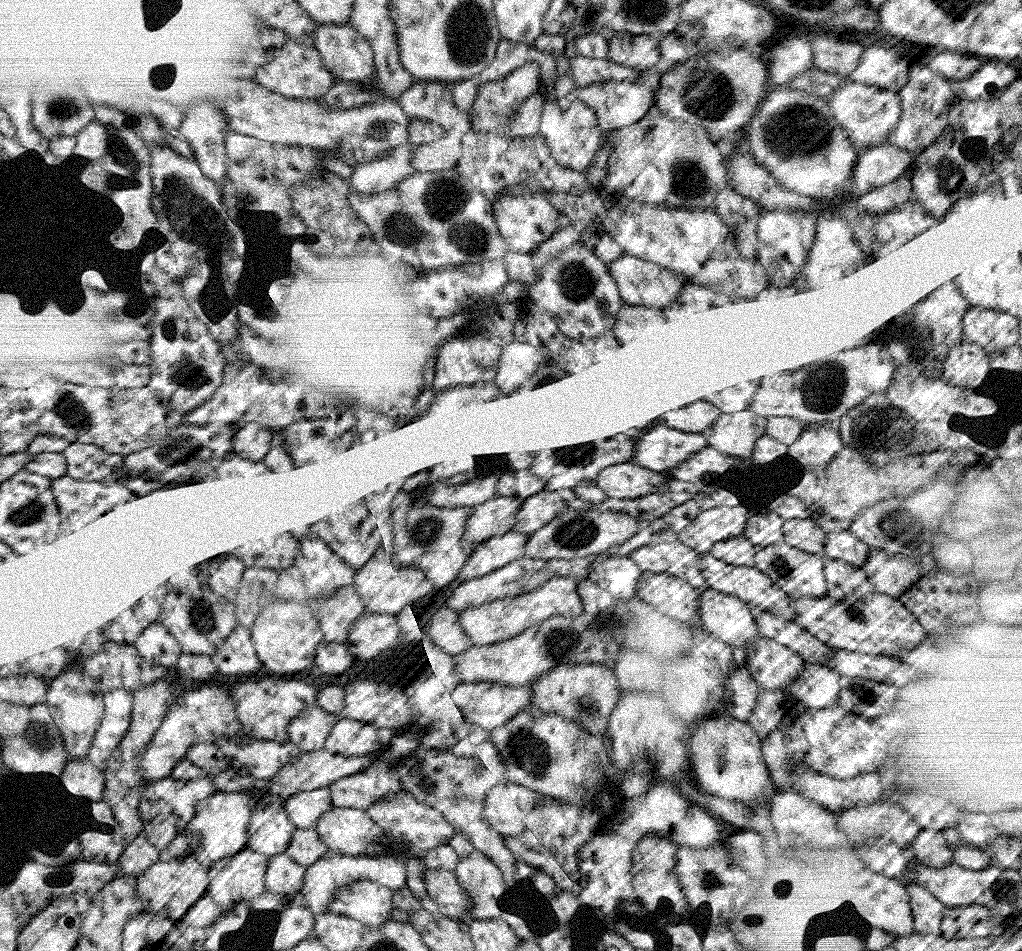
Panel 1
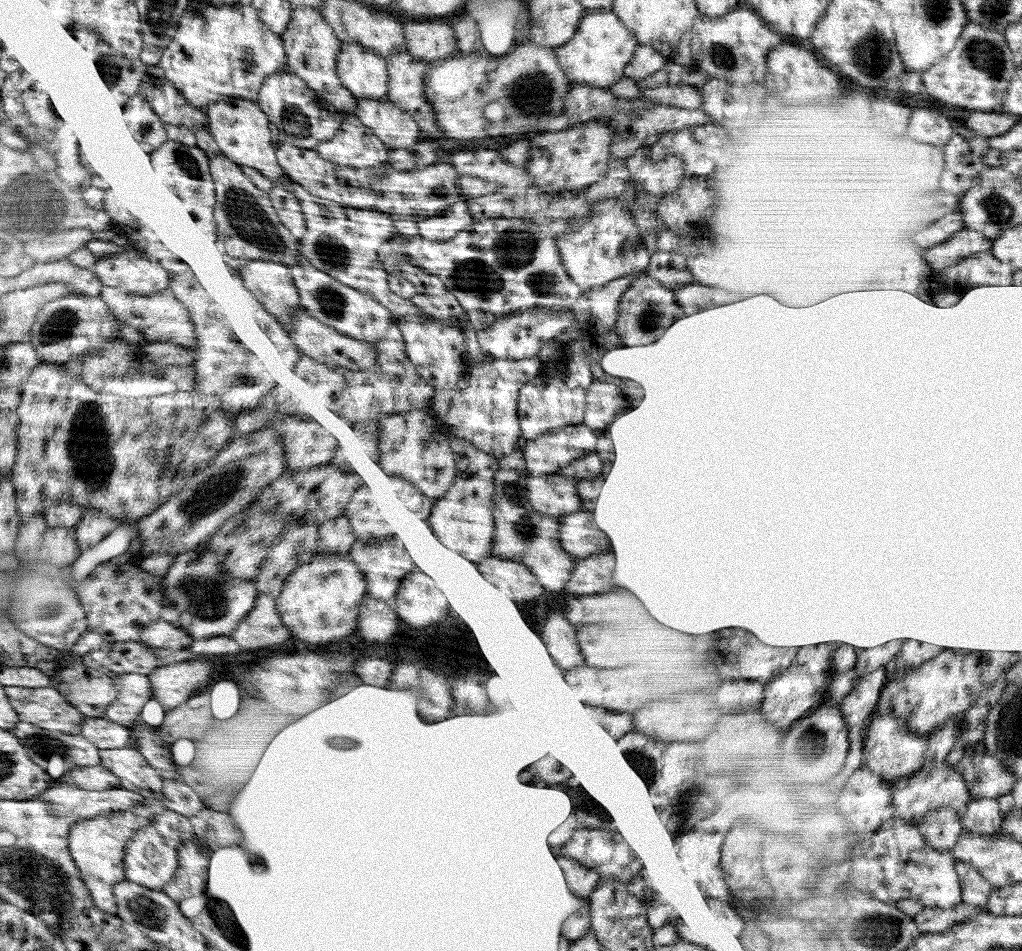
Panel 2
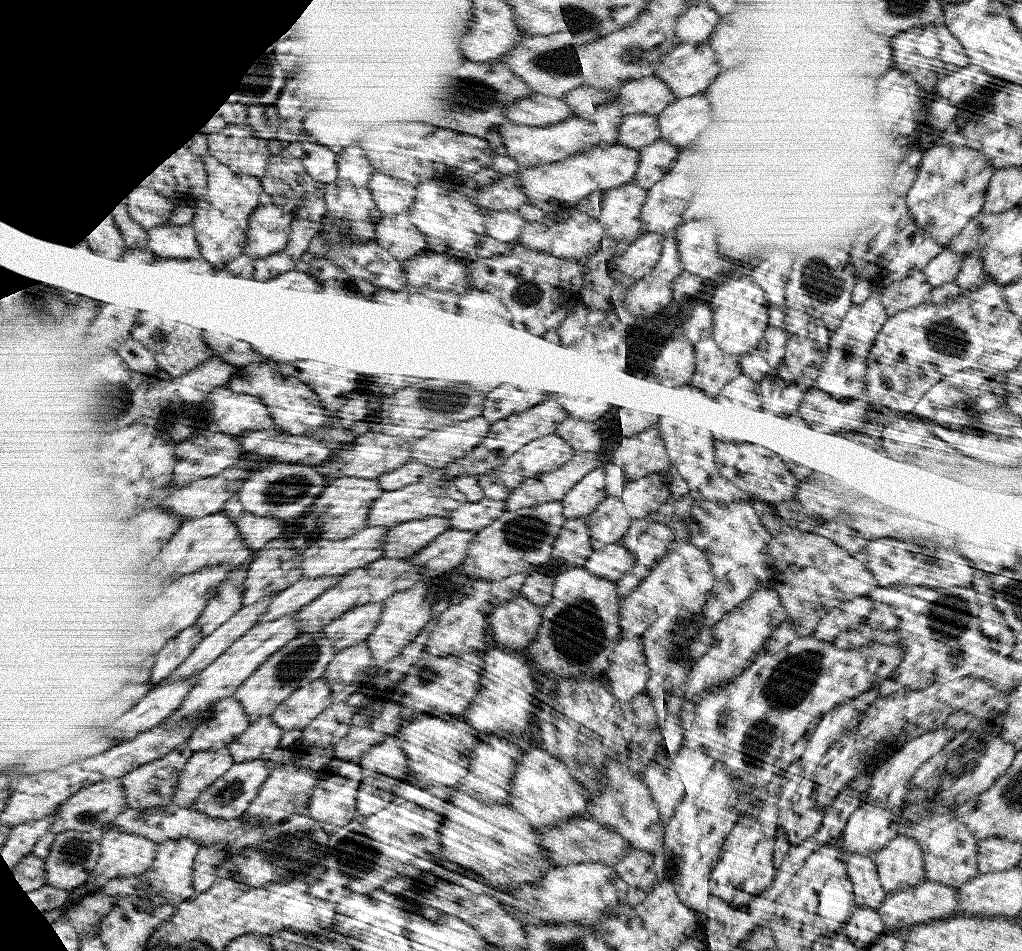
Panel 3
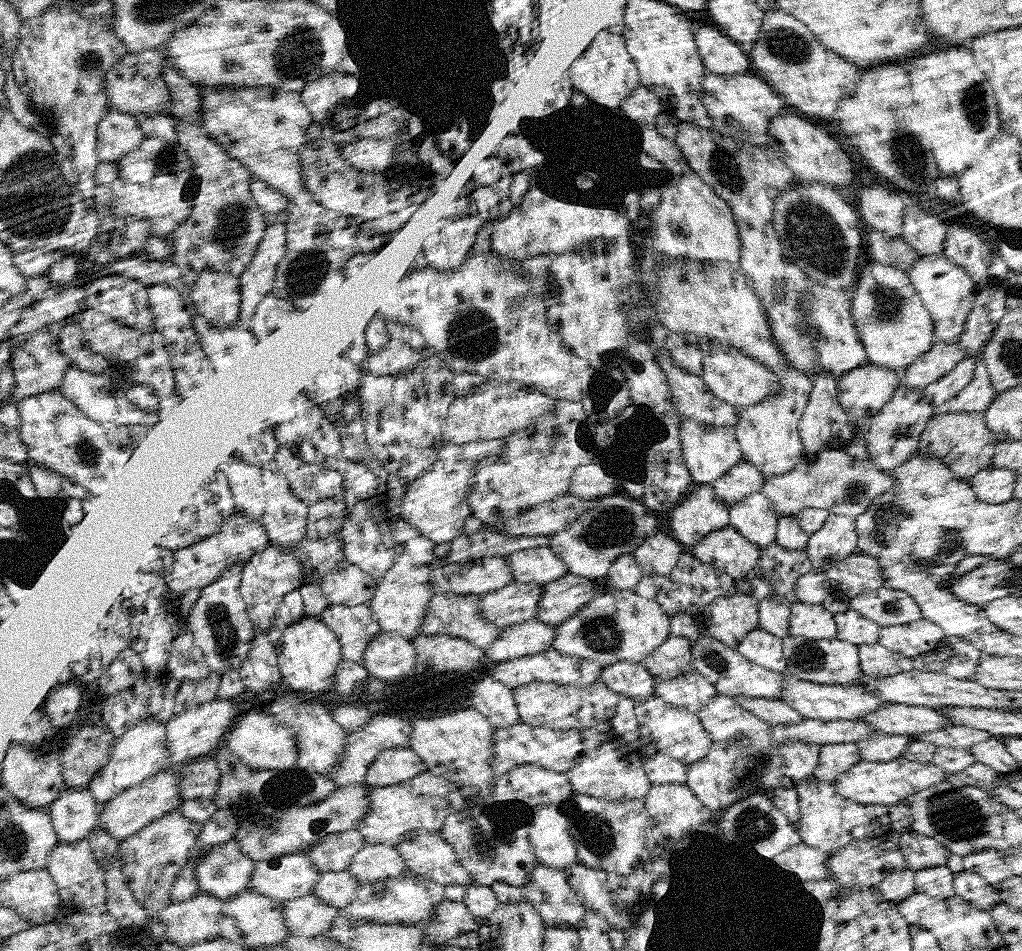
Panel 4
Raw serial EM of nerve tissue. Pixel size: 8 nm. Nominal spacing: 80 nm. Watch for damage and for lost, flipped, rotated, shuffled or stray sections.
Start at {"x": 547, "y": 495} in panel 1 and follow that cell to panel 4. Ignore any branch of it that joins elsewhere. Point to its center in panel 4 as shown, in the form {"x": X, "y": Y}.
{"x": 564, "y": 597}

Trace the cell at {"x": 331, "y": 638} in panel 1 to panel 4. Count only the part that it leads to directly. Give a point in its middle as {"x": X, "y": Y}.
{"x": 355, "y": 625}

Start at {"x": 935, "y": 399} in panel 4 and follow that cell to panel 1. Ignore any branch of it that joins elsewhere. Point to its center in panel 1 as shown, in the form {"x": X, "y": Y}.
{"x": 889, "y": 197}

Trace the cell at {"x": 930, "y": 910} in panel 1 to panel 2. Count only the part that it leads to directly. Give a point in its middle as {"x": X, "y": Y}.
{"x": 976, "y": 890}

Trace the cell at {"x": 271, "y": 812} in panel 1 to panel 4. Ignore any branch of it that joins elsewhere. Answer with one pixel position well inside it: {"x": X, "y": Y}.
{"x": 288, "y": 877}

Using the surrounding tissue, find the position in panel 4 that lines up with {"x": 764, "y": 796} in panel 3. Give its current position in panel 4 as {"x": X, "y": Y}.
{"x": 527, "y": 244}

